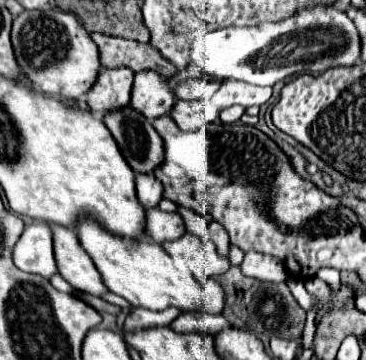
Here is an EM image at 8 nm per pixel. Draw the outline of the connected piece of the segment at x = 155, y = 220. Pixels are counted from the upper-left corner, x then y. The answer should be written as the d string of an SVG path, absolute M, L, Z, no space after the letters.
M155 207L145 215L145 235L155 243L175 241L185 235L185 225L179 213L165 213Z

